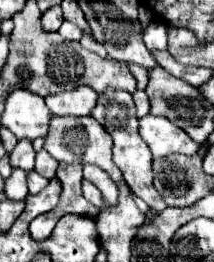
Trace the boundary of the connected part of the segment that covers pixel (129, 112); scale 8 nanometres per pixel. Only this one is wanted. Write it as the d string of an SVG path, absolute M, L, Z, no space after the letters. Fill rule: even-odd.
M108 88L98 96L98 102L94 106L94 110L90 112L114 138L114 162L116 166L122 170L124 180L128 182L130 190L134 196L142 198L154 212L164 210L166 202L162 200L162 196L156 192L154 184L152 184L152 154L146 146L146 142L142 142L140 134L138 134L138 118L136 118L136 108L132 102L132 94L126 90L118 90L118 88Z

